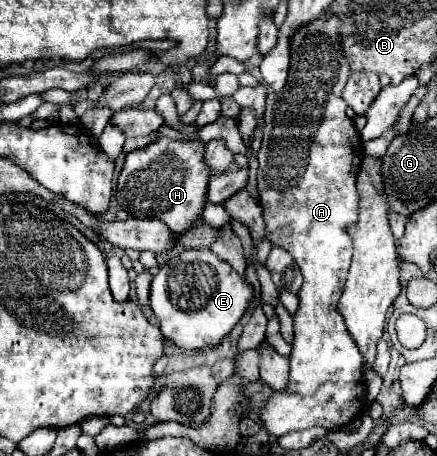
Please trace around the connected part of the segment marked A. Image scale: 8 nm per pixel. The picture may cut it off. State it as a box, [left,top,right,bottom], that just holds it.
[258,17,362,437]

